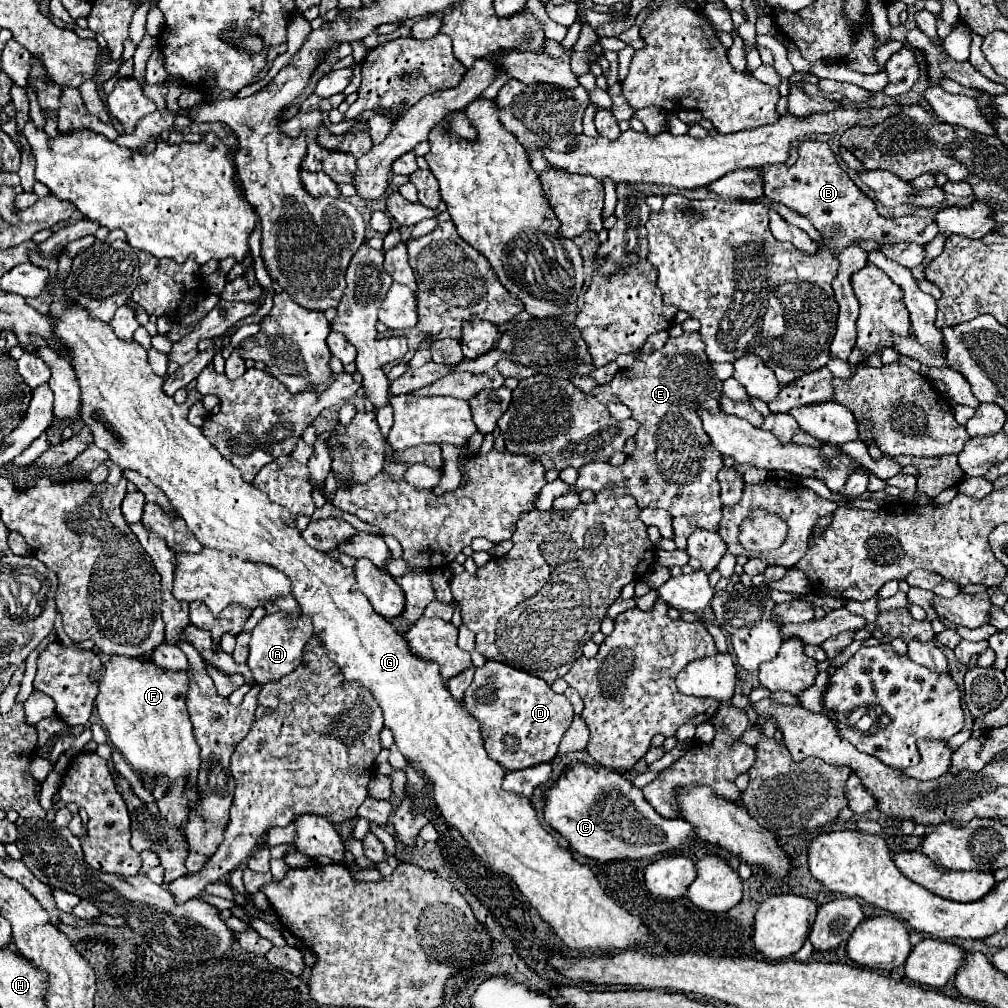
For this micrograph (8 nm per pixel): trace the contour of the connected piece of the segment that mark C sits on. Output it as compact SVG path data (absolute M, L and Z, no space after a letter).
M573 765L555 785L545 791L545 821L557 829L571 847L597 861L643 859L661 853L679 853L691 845L697 835L685 819L661 817L623 775L607 767Z

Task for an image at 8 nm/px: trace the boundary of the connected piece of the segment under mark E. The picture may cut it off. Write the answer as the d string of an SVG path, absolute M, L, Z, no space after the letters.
M697 331L683 333L679 337L669 339L663 349L659 349L651 355L639 353L633 367L619 369L617 375L607 385L599 385L595 389L595 397L601 403L621 401L623 405L627 405L633 411L633 419L639 423L639 431L635 433L635 443L637 443L635 451L619 467L613 467L611 463L587 463L585 467L579 469L579 477L573 485L567 485L561 479L547 483L543 487L539 499L535 499L535 509L539 509L539 511L551 509L553 499L563 493L569 493L569 491L581 493L585 489L591 489L593 493L599 493L607 485L613 487L613 483L615 483L615 491L617 491L617 485L621 489L625 489L625 491L617 491L617 493L633 495L641 509L659 507L659 509L667 509L671 513L673 537L675 537L675 545L679 549L685 549L687 537L695 529L717 531L719 519L723 517L723 505L719 501L719 481L717 481L717 473L723 469L723 455L719 455L719 451L715 451L715 447L711 447L711 439L703 431L703 423L697 413L699 413L699 409L703 409L701 403L719 403L721 395L723 395L723 381L717 377L709 359L705 357L703 341Z

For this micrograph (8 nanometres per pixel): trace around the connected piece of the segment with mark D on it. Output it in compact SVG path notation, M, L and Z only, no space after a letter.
M487 661L475 669L463 705L479 721L489 757L509 771L551 761L573 719L573 707L563 693L555 693L543 679L527 671L497 661Z

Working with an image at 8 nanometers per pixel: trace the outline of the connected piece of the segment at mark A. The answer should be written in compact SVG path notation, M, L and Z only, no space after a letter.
M273 613L265 615L253 629L251 633L251 643L249 643L249 659L247 665L253 675L253 683L265 685L271 681L279 681L281 677L289 675L295 671L301 663L303 657L303 647L311 637L311 621L299 617L295 625L289 625L285 621L283 613Z

